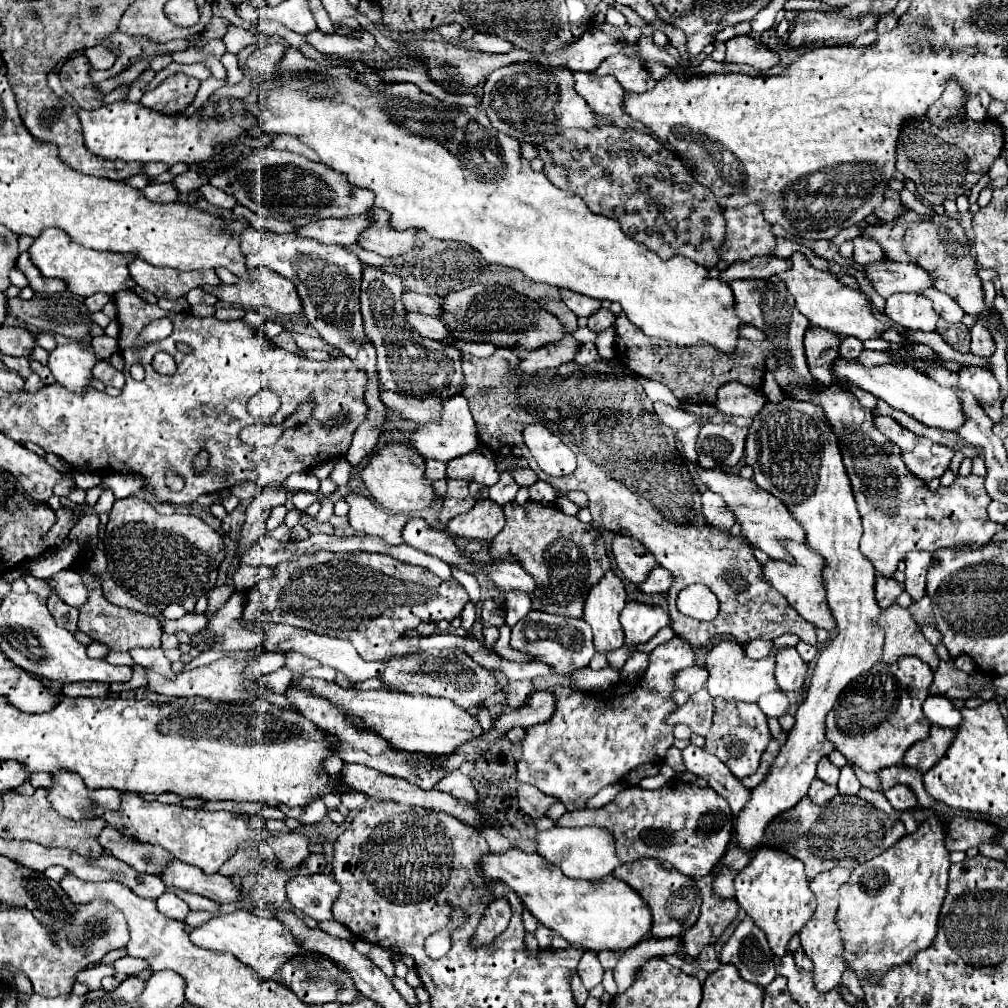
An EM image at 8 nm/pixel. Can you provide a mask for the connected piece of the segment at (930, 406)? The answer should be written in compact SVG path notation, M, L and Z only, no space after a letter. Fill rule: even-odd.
M839 358L837 362L831 364L831 370L837 372L843 380L849 380L853 386L859 386L861 390L875 394L877 398L885 400L891 408L913 416L925 426L943 428L943 430L959 430L965 424L965 412L957 396L957 388L943 388L935 380L931 380L929 376L921 372L915 372L913 368L903 368L903 366L893 366L893 364L863 368L861 364Z

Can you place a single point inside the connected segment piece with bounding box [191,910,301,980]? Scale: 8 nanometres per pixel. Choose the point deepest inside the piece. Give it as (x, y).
(264, 944)

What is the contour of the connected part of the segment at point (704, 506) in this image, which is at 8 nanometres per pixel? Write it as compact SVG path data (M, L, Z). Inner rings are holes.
M703 492L701 494L701 512L707 518L707 524L713 528L721 528L721 530L729 530L735 522L733 522L733 514L729 514L725 502L721 500L719 494L713 492Z

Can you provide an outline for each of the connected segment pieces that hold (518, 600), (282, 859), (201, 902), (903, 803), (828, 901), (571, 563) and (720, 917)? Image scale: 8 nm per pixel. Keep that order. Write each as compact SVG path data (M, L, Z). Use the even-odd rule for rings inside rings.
M505 594L505 596L507 596L505 622L509 626L515 626L519 620L523 620L531 612L531 598L525 598L525 594Z
M297 832L279 834L279 838L267 838L275 852L275 862L279 870L293 870L303 864L311 854L311 840Z
M171 890L171 892L177 892L179 898L183 898L187 902L187 906L193 910L193 912L199 912L199 910L205 910L205 912L211 912L211 914L217 914L219 910L219 904L209 900L209 898L203 898L203 896L197 894L183 894L181 890Z
M905 784L893 786L891 790L885 790L883 794L887 796L887 800L891 802L891 806L895 810L909 810L911 812L911 810L917 808L917 796L915 796L915 792L909 786L905 786Z
M831 868L827 872L821 872L817 874L811 882L809 882L809 888L811 892L815 894L817 898L817 908L815 908L815 914L811 916L811 920L803 926L801 930L801 946L805 950L805 954L813 960L815 968L813 968L813 974L815 974L815 986L823 992L829 992L833 990L839 982L841 982L841 974L843 970L847 968L847 962L843 958L843 952L845 952L845 946L843 946L843 938L841 938L841 932L837 928L837 896L839 896L839 888L851 878L851 872L847 868Z
M515 500L507 502L503 506L503 514L507 520L505 528L493 538L489 554L515 554L519 564L533 574L539 586L533 596L533 610L581 618L589 586L601 580L601 574L611 568L601 532L591 524L583 524L577 516L567 516L557 506L543 506L533 500L527 500L525 504L517 504Z
M707 874L705 878L697 878L697 886L701 890L703 896L703 904L701 904L701 916L697 920L695 926L691 926L685 936L685 952L695 958L707 944L717 942L717 938L721 936L721 932L733 922L735 914L737 914L737 902L735 900L719 900L713 894L713 886L711 886L713 874Z

